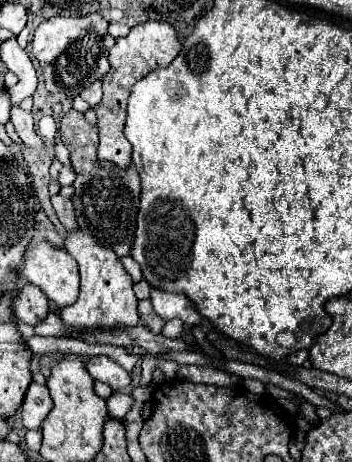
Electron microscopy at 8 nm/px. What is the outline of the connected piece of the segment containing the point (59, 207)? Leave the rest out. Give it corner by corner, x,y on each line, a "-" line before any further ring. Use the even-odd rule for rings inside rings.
54,194
50,200
52,200
52,206
54,206
56,214
58,214
58,220
62,222
62,226
66,228
66,232
68,232
68,234
74,234
74,232
78,232
78,226
76,226
76,218
74,218
74,206
72,206
72,202
70,202
68,198
64,198
62,194

